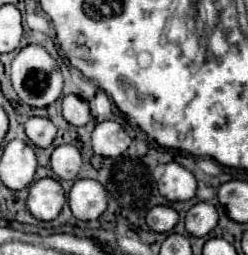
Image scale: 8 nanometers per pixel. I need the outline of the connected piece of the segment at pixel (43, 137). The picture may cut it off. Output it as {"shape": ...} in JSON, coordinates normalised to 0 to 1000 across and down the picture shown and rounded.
{"shape":[[[137,455],[137,463],[121,463],[105,478],[105,533],[153,580],[185,580],[226,541],[226,494],[194,463],[177,463],[177,455]]]}

